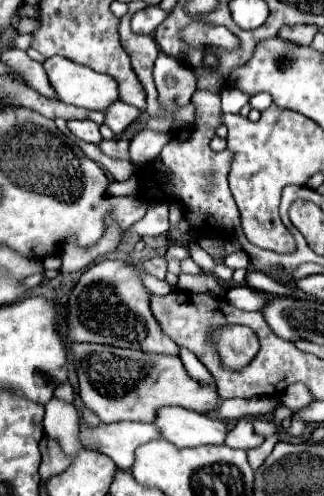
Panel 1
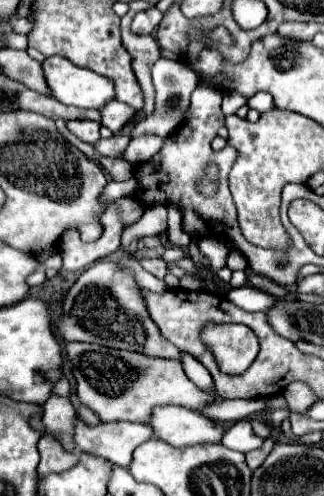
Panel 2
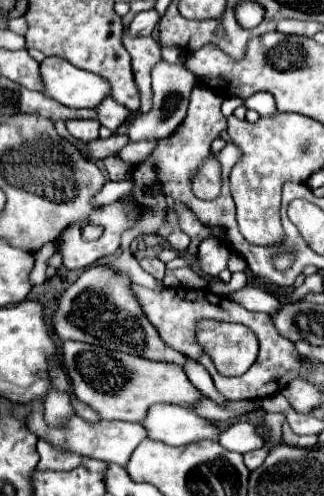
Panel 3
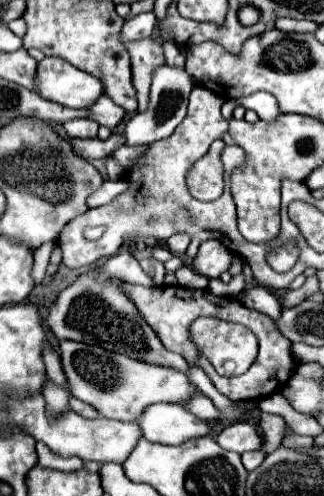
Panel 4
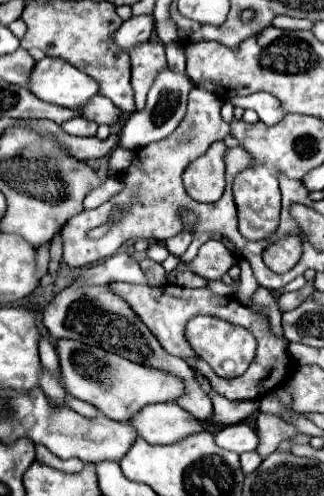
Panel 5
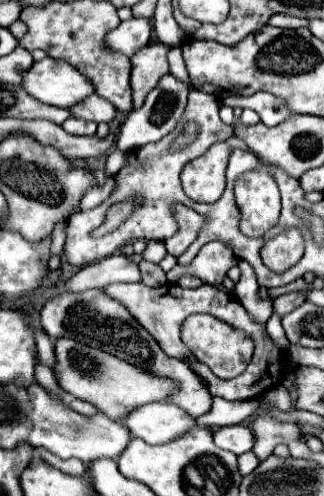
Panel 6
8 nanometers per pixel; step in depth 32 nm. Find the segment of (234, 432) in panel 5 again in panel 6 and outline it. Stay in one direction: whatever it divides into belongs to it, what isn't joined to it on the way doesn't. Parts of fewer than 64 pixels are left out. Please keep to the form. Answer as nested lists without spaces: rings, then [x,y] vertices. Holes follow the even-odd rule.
[[[236,424],[236,426],[224,426],[220,430],[214,432],[214,444],[222,450],[230,450],[234,454],[244,454],[248,450],[252,450],[254,444],[254,436],[252,430],[244,424]]]

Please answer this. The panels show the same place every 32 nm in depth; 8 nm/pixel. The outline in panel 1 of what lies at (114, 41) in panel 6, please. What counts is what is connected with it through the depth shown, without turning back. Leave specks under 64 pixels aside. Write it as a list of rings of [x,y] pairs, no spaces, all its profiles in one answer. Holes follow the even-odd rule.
[[[148,6],[146,10],[140,10],[132,16],[130,20],[130,26],[132,26],[132,32],[136,34],[152,34],[160,24],[162,20],[168,16],[166,10],[162,10],[160,6]]]

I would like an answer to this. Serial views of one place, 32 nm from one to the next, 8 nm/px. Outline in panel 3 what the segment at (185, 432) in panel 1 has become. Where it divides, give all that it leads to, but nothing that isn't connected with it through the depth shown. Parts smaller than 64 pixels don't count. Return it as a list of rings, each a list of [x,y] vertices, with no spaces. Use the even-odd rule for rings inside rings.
[[[156,404],[144,418],[144,428],[152,440],[160,440],[170,446],[186,446],[200,440],[218,440],[220,430],[196,416],[192,408],[176,404]]]

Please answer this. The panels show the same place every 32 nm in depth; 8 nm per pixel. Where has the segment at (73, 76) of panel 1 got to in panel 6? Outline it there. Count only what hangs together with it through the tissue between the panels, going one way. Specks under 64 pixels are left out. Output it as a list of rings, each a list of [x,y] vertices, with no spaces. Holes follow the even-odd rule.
[[[56,58],[34,62],[24,74],[24,88],[36,100],[60,108],[72,108],[96,92],[94,84],[84,74]]]

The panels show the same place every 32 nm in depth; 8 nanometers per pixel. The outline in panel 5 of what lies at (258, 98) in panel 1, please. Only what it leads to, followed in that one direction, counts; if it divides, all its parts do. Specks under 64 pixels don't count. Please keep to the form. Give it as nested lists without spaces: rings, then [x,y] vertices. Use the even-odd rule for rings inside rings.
[[[256,92],[256,94],[244,96],[244,98],[242,96],[240,98],[230,98],[230,102],[234,104],[234,107],[242,106],[242,108],[254,110],[264,124],[276,124],[286,114],[282,110],[280,102],[272,94],[268,94],[268,92]]]

